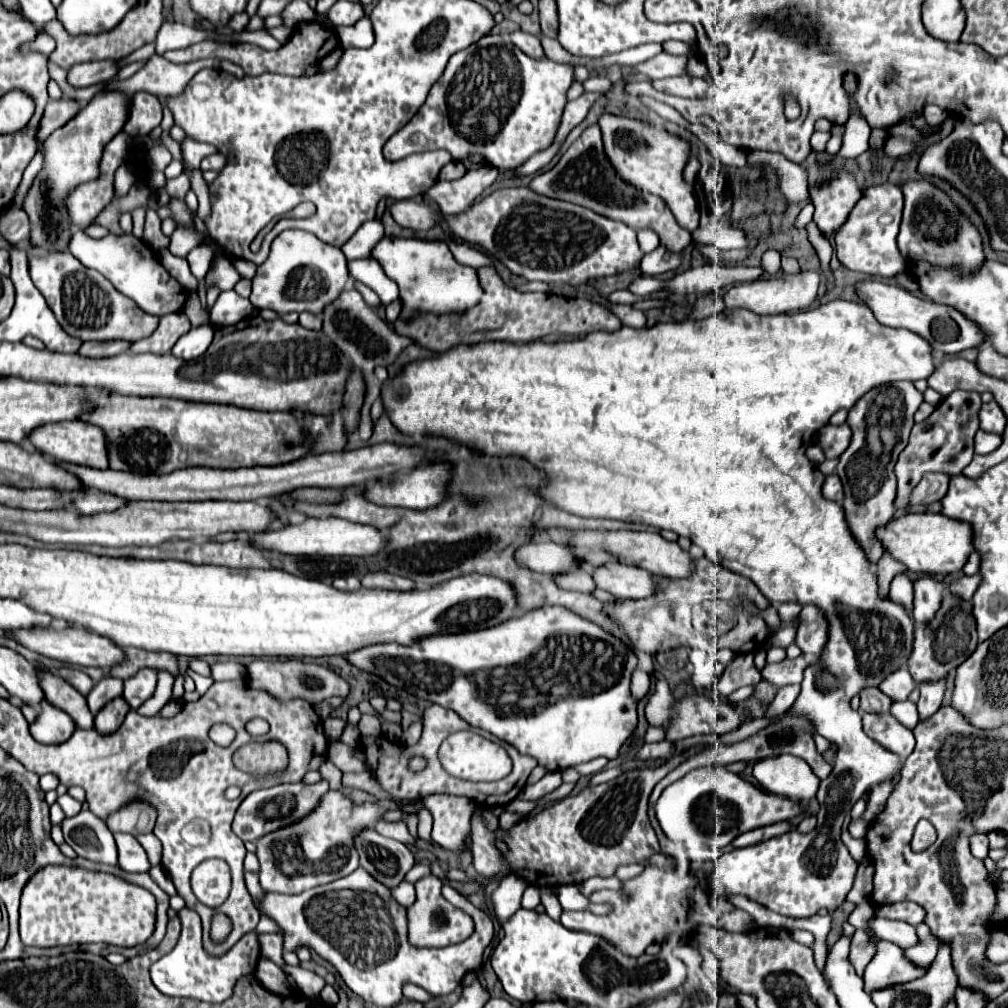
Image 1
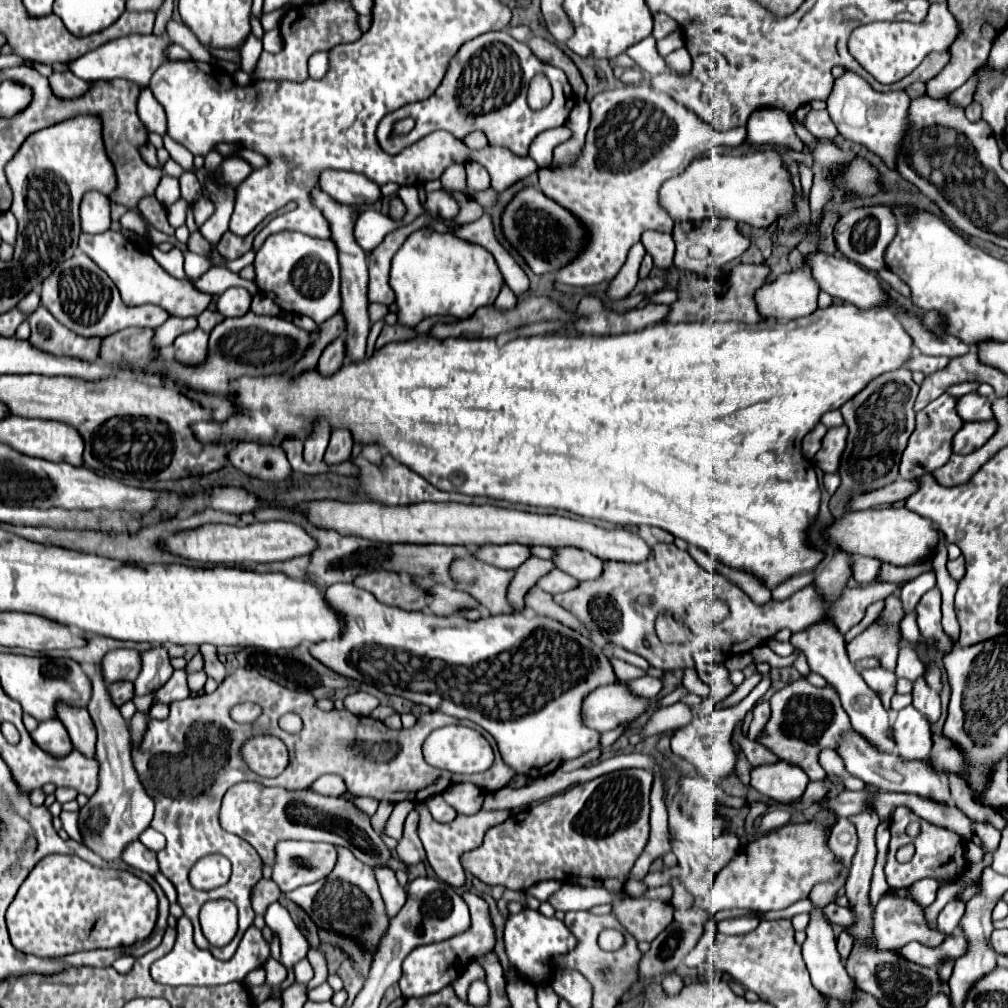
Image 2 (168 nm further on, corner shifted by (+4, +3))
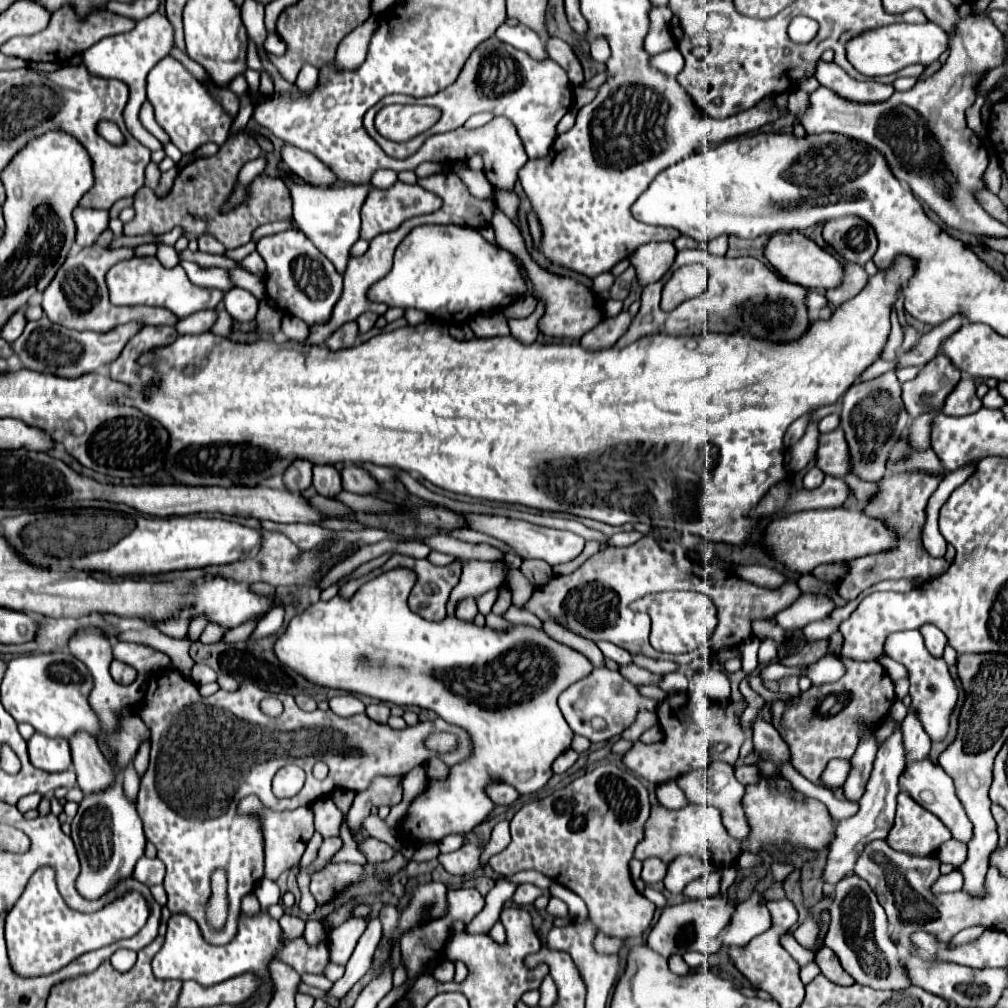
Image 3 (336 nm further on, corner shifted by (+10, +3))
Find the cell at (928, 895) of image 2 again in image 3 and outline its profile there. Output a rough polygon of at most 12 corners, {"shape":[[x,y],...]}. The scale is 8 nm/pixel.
{"shape":[[958,870],[940,876],[932,894],[958,892],[962,874]]}

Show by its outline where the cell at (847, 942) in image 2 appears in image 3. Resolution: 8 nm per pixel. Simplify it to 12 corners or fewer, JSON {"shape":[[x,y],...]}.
{"shape":[[828,946],[818,950],[818,966],[834,984],[850,986],[840,960]]}

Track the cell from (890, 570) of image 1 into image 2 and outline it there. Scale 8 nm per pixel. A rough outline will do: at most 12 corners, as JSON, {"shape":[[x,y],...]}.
{"shape":[[856,556],[854,580],[864,586],[876,582],[880,560]]}

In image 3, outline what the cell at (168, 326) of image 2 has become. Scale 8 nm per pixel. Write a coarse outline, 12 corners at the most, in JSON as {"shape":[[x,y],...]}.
{"shape":[[202,310],[174,324],[178,334],[202,334],[216,320],[214,310]]}

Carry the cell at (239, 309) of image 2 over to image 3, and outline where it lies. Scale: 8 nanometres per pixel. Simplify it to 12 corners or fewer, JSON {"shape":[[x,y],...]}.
{"shape":[[242,288],[224,294],[232,318],[256,318],[258,300]]}

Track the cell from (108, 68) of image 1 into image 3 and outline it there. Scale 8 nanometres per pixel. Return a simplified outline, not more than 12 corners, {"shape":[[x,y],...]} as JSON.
{"shape":[[164,14],[80,54],[92,76],[130,88],[126,128],[152,152],[162,144],[138,122],[148,72],[176,48]]}

